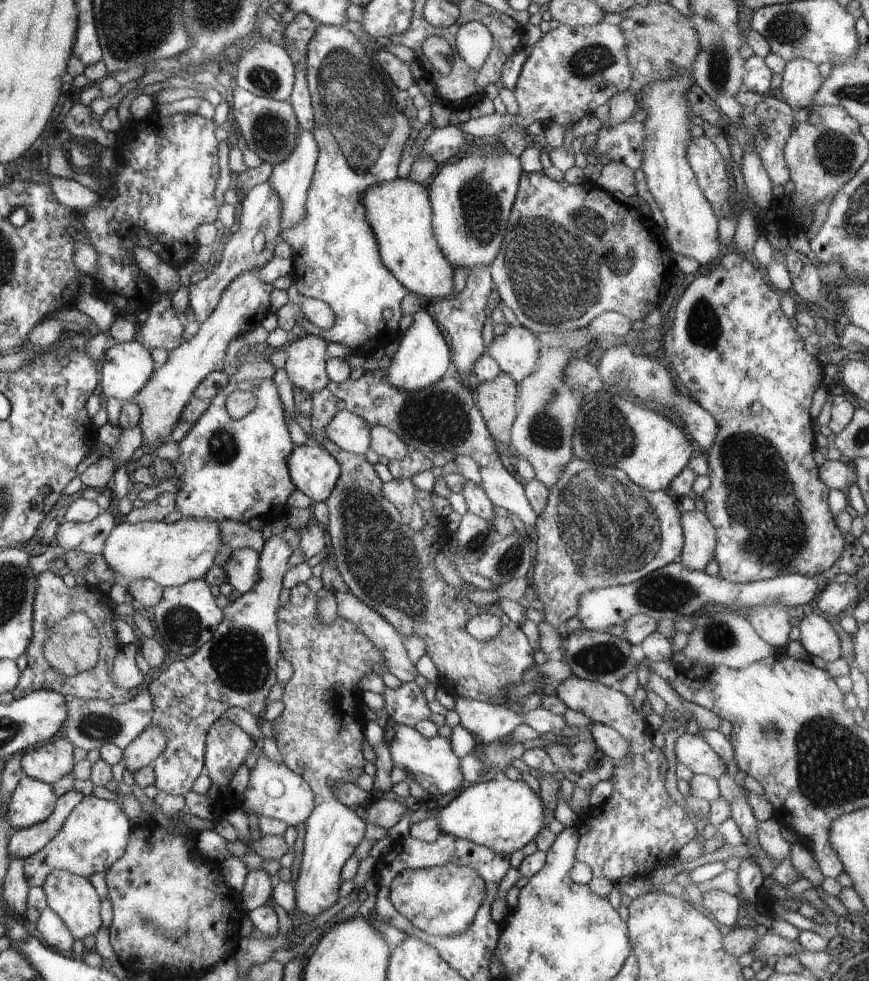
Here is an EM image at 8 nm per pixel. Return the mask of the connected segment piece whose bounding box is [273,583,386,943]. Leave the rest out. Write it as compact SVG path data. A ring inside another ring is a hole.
M299 583L290 589L287 604L279 608L279 632L282 654L287 658L293 668L293 674L289 682L285 684L283 702L285 704L282 714L273 722L277 738L276 744L281 753L285 765L301 774L312 786L316 796L316 806L312 814L305 820L306 835L302 850L302 860L298 879L295 883L295 909L289 912L292 932L285 938L294 943L294 936L298 934L303 938L314 928L312 922L318 918L324 910L334 906L340 898L340 870L346 864L348 858L354 854L354 848L364 840L364 820L358 818L352 808L342 804L337 798L335 790L340 783L354 783L364 774L366 760L362 755L362 742L364 736L365 719L360 712L362 705L360 696L363 690L358 689L360 678L375 672L381 676L385 670L385 660L381 650L354 623L337 617L331 626L324 626L316 620L317 596L306 583Z

